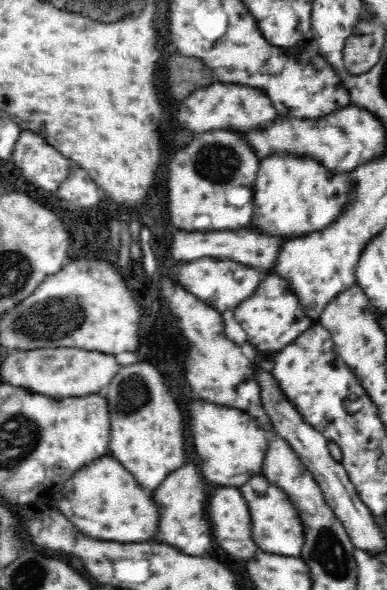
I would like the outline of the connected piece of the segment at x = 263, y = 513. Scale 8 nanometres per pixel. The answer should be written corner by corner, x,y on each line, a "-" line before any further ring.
254,477
248,485
242,487
244,495
248,497
248,503
252,505
252,519
256,525
256,541
260,541
260,547
268,553
280,553
280,555
298,555
303,553
307,543
307,531
303,525
298,508
290,500
290,496
280,486
268,483
264,477

